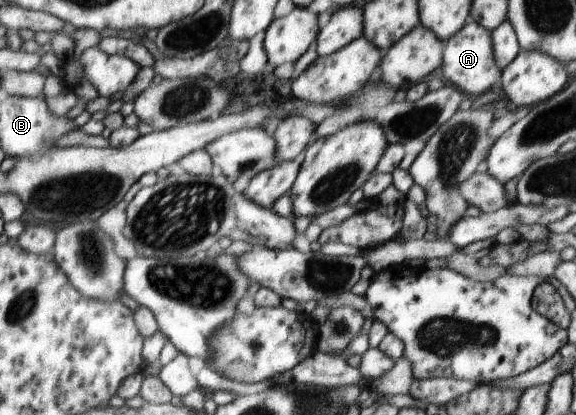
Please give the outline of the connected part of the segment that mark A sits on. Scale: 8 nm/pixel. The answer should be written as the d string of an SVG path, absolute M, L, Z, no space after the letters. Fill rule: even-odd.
M469 18L455 36L445 40L444 64L440 69L442 77L466 96L476 97L487 89L491 90L493 83L499 79L497 65L491 57L491 36L484 26Z

